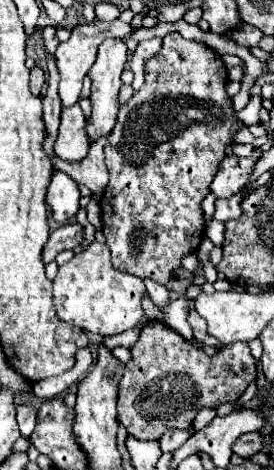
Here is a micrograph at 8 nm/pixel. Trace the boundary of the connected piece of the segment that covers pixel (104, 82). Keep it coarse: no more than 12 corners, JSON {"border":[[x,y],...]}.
{"border":[[104,39],[92,79],[90,141],[116,125],[120,73],[128,47]]}

